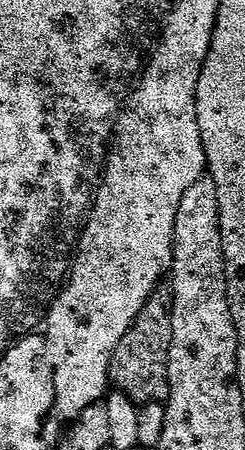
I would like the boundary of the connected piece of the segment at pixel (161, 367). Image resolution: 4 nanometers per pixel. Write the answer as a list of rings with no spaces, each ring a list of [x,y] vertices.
[[[162,284],[149,297],[149,302],[143,308],[143,312],[139,312],[135,324],[127,332],[127,336],[123,336],[123,340],[119,340],[119,344],[111,356],[110,383],[141,408],[153,403],[168,403],[169,394],[171,395],[169,349],[173,339],[172,309],[172,285]]]

